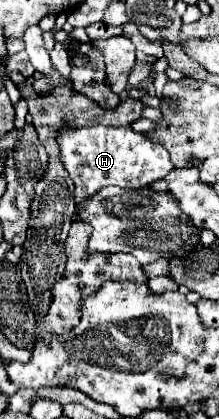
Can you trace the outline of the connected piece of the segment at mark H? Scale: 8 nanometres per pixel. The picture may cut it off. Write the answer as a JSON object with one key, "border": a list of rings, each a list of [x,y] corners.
{"border":[[[90,126],[90,128],[66,128],[58,134],[62,162],[76,186],[76,204],[96,194],[104,186],[120,186],[138,190],[148,186],[152,180],[164,178],[172,170],[170,156],[164,146],[150,142],[144,134],[134,132],[130,126]]]}

